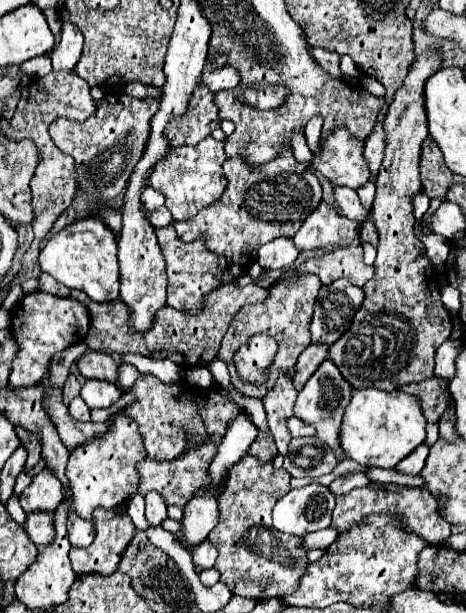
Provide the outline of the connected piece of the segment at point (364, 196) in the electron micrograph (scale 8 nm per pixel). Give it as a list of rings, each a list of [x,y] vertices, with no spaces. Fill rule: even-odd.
[[[370,179],[370,181],[368,181],[364,187],[360,187],[356,193],[360,195],[362,205],[364,205],[366,209],[370,209],[370,207],[372,207],[372,199],[374,199],[374,181]]]

